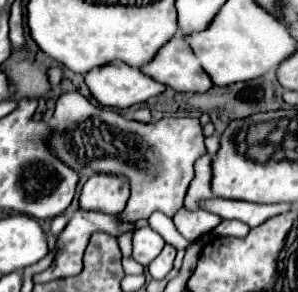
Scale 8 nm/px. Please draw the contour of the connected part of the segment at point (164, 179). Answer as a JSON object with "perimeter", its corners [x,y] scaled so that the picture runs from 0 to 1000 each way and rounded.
{"perimeter":[[[228,315],[195,336],[181,397],[174,397],[174,452],[161,466],[161,507],[208,548],[228,575],[248,575],[248,589],[275,589],[282,568],[302,568],[322,596],[383,596],[409,603],[436,623],[436,685],[409,733],[396,733],[396,753],[436,753],[463,760],[477,747],[497,747],[510,726],[550,726],[557,740],[584,747],[584,733],[611,712],[624,651],[638,637],[638,616],[651,610],[651,555],[691,527],[685,500],[685,459],[664,404],[544,404],[530,418],[456,418],[430,411],[389,377],[322,363],[268,315]]]}

